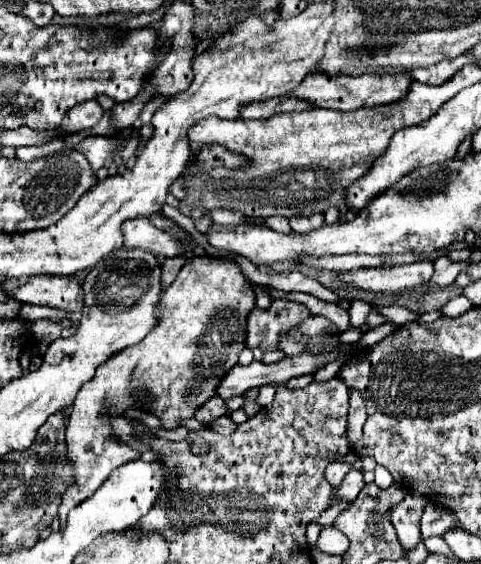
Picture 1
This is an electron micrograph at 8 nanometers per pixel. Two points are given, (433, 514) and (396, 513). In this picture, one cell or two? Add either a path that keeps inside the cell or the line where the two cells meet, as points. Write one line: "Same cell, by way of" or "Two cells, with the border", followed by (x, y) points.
Two cells, with the border (421, 540), (421, 516), (424, 512), (425, 504), (428, 504), (429, 502)

